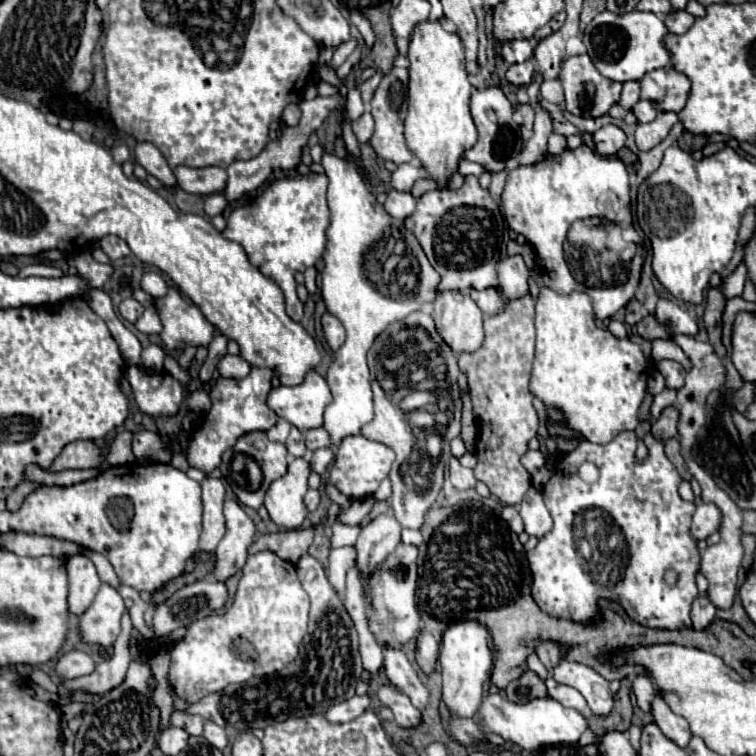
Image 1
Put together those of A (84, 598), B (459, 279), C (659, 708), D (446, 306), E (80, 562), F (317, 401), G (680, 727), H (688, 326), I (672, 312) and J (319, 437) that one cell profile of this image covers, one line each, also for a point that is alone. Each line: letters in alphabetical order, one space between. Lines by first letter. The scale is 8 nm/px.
A E
B
C G
D
F
H I
J

